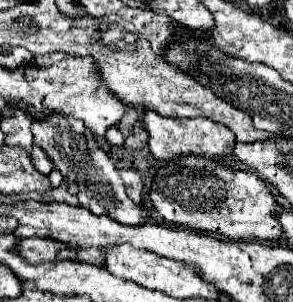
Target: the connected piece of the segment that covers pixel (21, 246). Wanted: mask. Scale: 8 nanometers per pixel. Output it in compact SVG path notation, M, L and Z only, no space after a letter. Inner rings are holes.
M30 237L30 239L20 239L16 245L16 253L30 261L30 263L38 263L38 261L54 261L58 251L64 249L66 245L62 245L60 241L54 239L38 239L38 237Z

